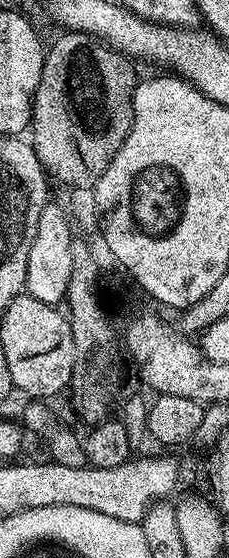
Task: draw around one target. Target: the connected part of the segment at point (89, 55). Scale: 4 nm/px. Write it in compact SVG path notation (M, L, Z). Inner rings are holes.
M63 31L60 32L60 34L60 37L57 38L52 45L49 45L43 59L41 79L37 83L35 101L31 105L29 140L31 145L35 148L37 159L43 164L44 173L50 175L54 180L56 177L63 185L72 185L75 189L90 190L101 179L105 167L109 167L109 163L117 155L121 143L125 143L125 139L129 135L131 124L133 123L133 99L135 98L137 76L135 77L135 69L131 66L134 65L132 58L126 57L124 53L118 53L116 49L112 49L109 45L104 45L99 38L91 37L88 33L73 33L70 31Z

